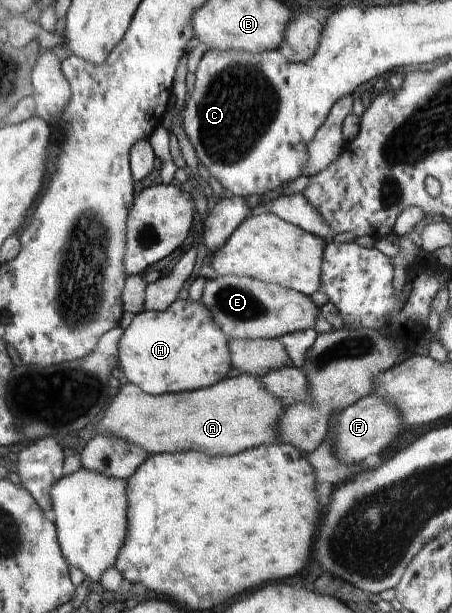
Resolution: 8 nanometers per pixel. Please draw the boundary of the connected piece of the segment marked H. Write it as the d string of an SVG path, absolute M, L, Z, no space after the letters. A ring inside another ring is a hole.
M176 299L166 310L144 310L133 316L118 341L124 382L139 386L149 395L211 387L225 379L233 367L229 338L215 325L210 310L200 300Z

